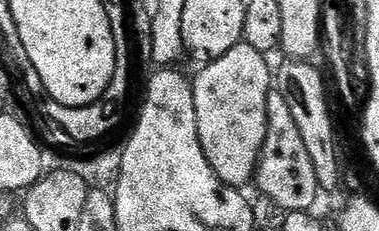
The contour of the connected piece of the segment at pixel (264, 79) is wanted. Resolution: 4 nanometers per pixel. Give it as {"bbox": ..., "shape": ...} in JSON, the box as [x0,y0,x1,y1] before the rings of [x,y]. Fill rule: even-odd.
{"bbox":[192,42,272,186],"shape":[[[245,42],[237,44],[232,50],[228,50],[228,54],[224,54],[224,58],[220,58],[216,62],[199,67],[198,77],[193,77],[192,83],[194,85],[194,105],[196,106],[196,130],[200,134],[200,146],[204,150],[204,158],[208,160],[208,166],[212,166],[212,170],[222,179],[226,184],[233,184],[235,186],[243,186],[255,179],[256,165],[258,163],[258,154],[262,151],[262,143],[266,140],[266,127],[268,126],[268,110],[266,103],[272,91],[272,64],[270,64],[263,53],[252,50],[252,46],[248,46]]]}

